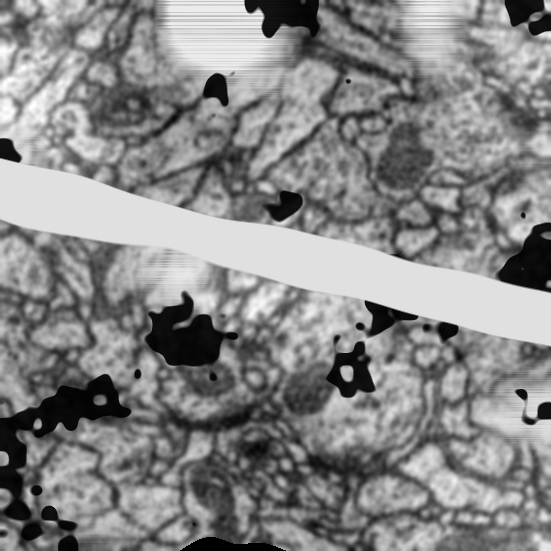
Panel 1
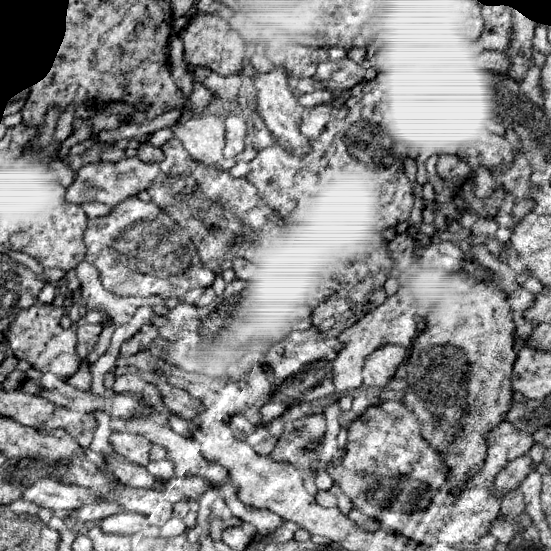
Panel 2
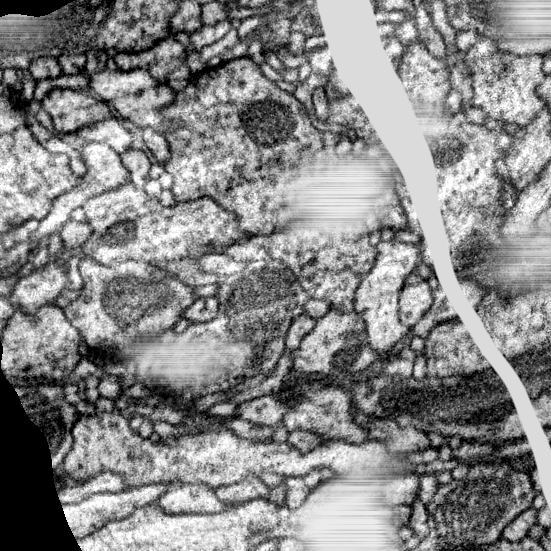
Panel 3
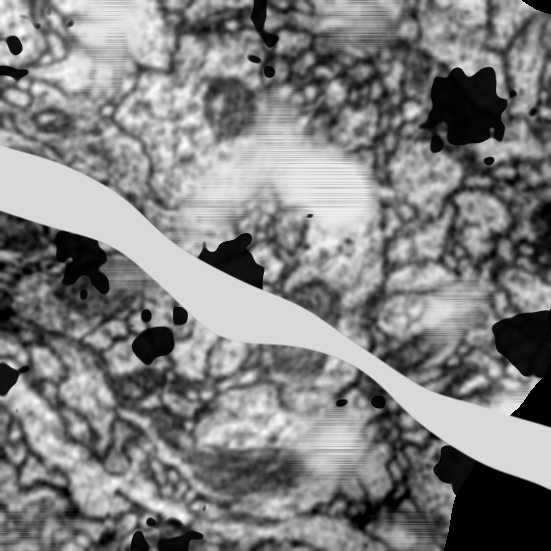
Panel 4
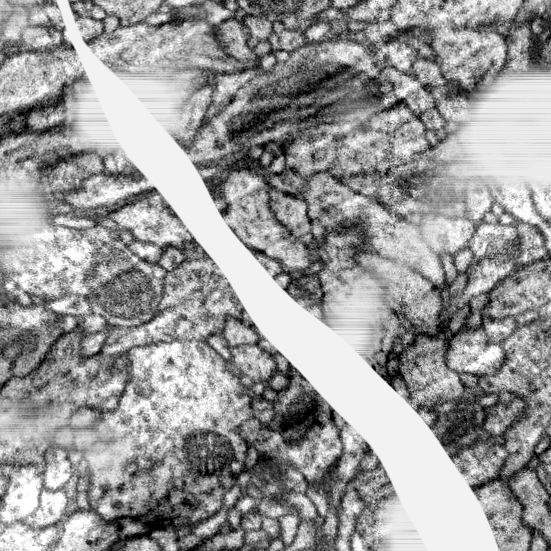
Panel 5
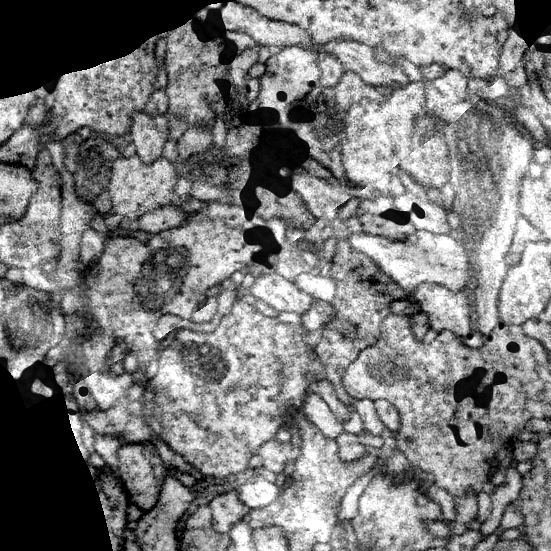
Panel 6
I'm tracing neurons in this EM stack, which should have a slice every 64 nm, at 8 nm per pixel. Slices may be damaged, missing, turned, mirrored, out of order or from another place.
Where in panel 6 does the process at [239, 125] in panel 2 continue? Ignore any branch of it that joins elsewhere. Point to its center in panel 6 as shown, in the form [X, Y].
[257, 495]

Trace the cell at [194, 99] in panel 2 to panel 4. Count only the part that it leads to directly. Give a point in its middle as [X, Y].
[56, 21]

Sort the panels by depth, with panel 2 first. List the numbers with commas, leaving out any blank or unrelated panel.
2, 4, 3, 5, 1, 6

